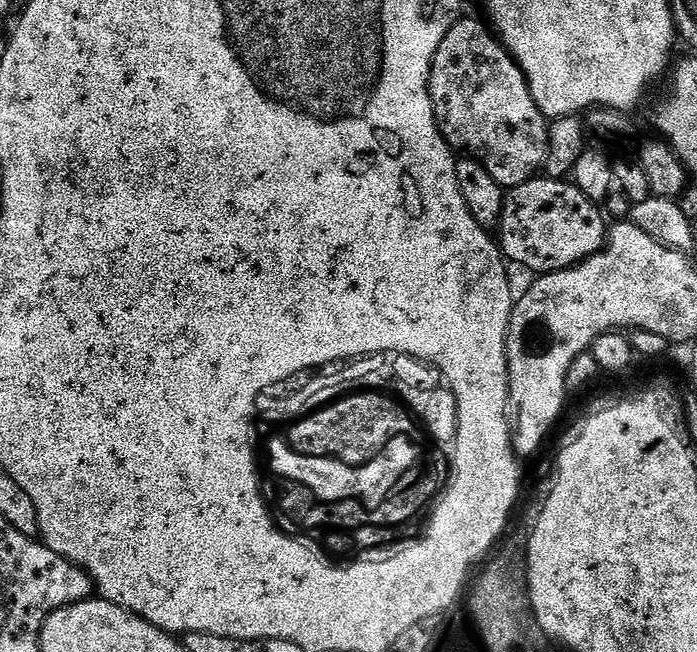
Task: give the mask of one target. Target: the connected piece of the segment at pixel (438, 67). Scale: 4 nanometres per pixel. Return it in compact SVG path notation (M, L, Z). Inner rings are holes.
M457 19L432 59L428 89L444 141L490 170L504 189L522 186L550 156L550 124L534 102L519 64L483 19Z

